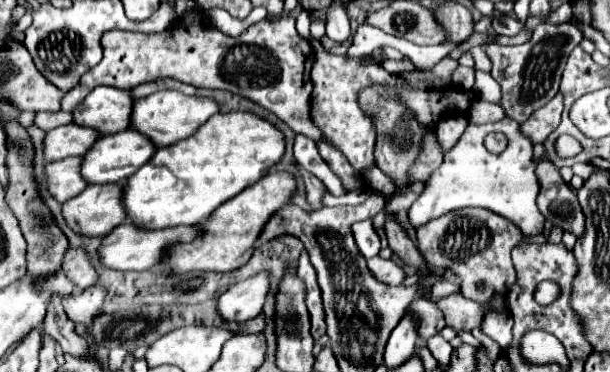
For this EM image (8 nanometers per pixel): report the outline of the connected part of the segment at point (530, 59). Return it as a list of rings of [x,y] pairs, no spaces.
[[[541,23],[535,27],[531,39],[523,45],[515,45],[515,47],[503,47],[497,43],[485,45],[485,53],[493,61],[491,75],[501,85],[503,91],[501,105],[507,117],[515,119],[517,123],[523,123],[525,119],[529,119],[533,111],[547,105],[557,95],[565,61],[581,39],[583,39],[581,31],[571,23],[563,23],[563,25]]]

